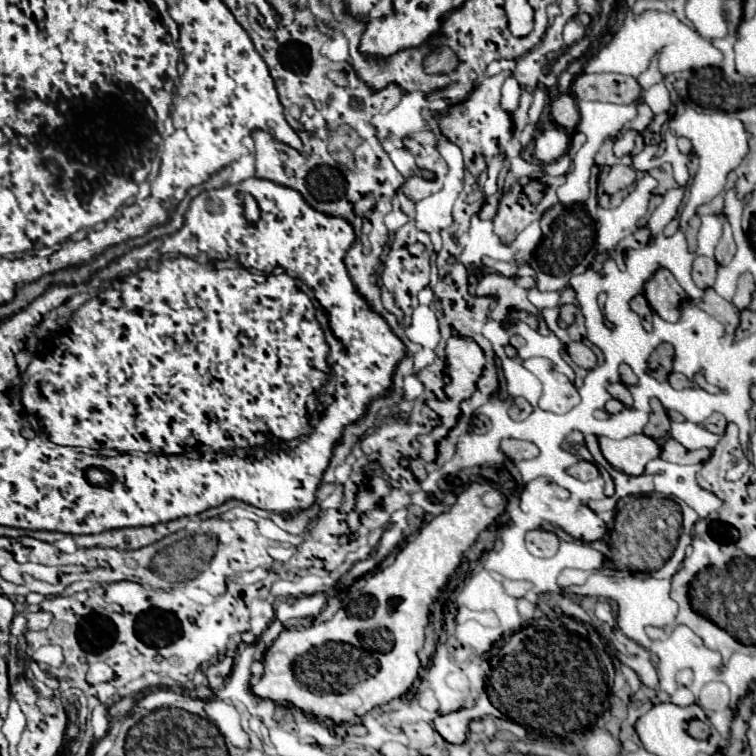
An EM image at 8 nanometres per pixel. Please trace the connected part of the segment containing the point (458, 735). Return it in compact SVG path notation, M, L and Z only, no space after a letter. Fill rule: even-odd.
M456 711L438 715L434 721L434 729L448 741L448 743L464 743L466 739L466 721L462 717L456 717ZM464 725L464 727L462 727Z

